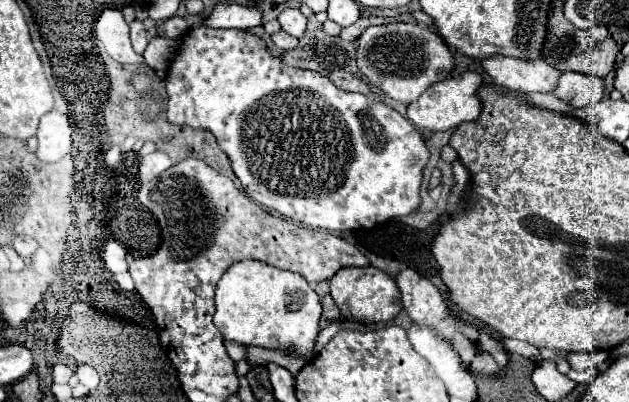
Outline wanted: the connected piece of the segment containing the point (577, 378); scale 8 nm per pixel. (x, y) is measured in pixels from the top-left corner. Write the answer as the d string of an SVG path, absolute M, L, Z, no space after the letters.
M591 367L591 369L587 369L587 371L569 371L567 373L567 377L571 379L571 381L575 381L575 383L589 383L589 381L593 381L593 377L597 375L597 369L595 367Z

